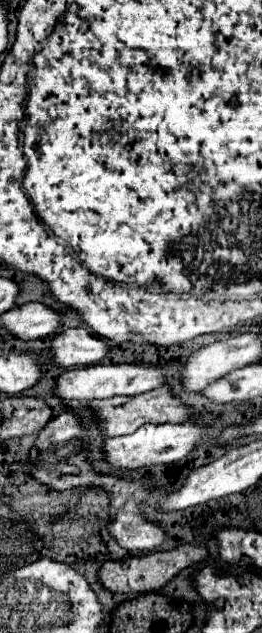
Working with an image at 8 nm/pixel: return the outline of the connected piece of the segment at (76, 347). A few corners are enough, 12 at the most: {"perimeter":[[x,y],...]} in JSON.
{"perimeter":[[83,326],[57,334],[57,366],[99,364],[113,348]]}

